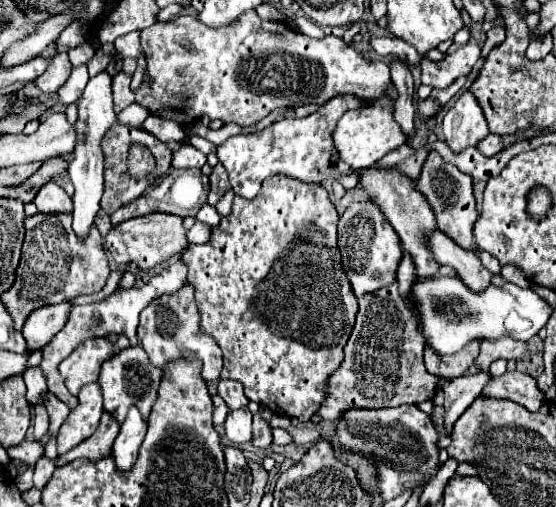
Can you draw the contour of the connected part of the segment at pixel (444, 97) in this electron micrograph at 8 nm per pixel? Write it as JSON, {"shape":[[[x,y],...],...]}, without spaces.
{"shape":[[[459,78],[457,82],[453,82],[449,88],[445,88],[445,90],[439,90],[439,88],[433,88],[433,92],[431,92],[431,96],[435,98],[435,100],[439,100],[439,104],[447,104],[453,96],[455,96],[455,92],[459,92],[461,90],[461,86],[465,84],[465,78]]]}

